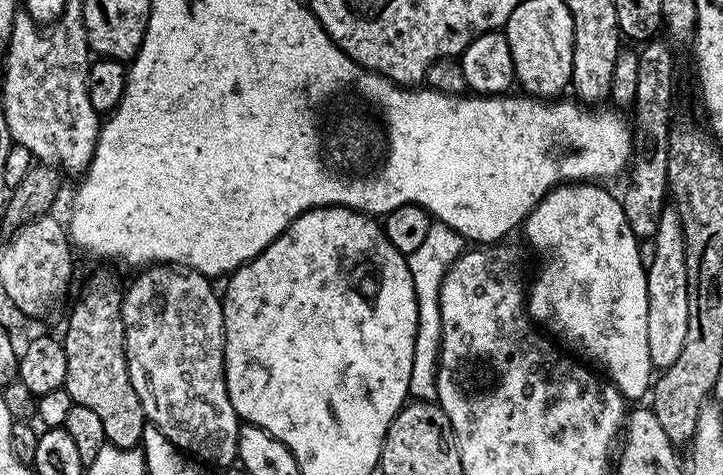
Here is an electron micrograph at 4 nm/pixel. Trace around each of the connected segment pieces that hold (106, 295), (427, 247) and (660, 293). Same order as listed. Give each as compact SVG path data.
M96 272L88 280L80 301L72 308L68 316L68 325L64 328L62 339L66 350L66 382L63 388L69 392L73 404L86 406L102 421L104 439L107 443L119 448L137 447L144 439L146 421L142 402L138 394L134 394L134 386L130 386L130 374L126 366L126 350L124 349L124 323L122 322L122 306L124 288L112 272Z
M434 222L427 231L425 241L414 254L408 256L410 274L414 281L418 302L418 334L415 338L414 367L411 370L409 395L413 399L433 401L436 397L436 366L439 363L441 342L440 288L445 274L454 261L467 249L467 241L452 228Z
M666 206L662 210L662 218L658 222L656 235L651 237L652 261L646 264L646 294L648 309L646 310L646 342L650 350L650 362L653 369L663 370L678 362L678 354L682 354L682 346L686 343L686 326L690 322L690 290L686 274L686 242L682 222L676 209Z

